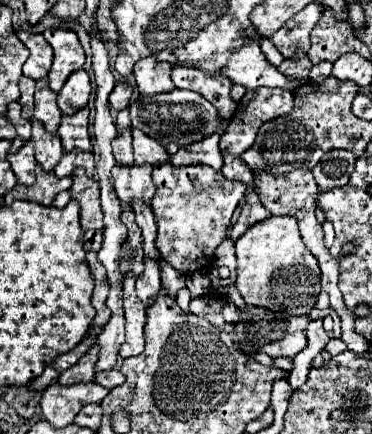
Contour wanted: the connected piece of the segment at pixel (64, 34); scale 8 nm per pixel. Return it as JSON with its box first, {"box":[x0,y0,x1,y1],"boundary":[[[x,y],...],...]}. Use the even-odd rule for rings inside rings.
{"box":[43,29,85,91],"boundary":[[[45,29],[43,37],[53,47],[53,67],[49,71],[49,87],[53,91],[61,91],[67,77],[83,67],[85,53],[75,31]]]}

